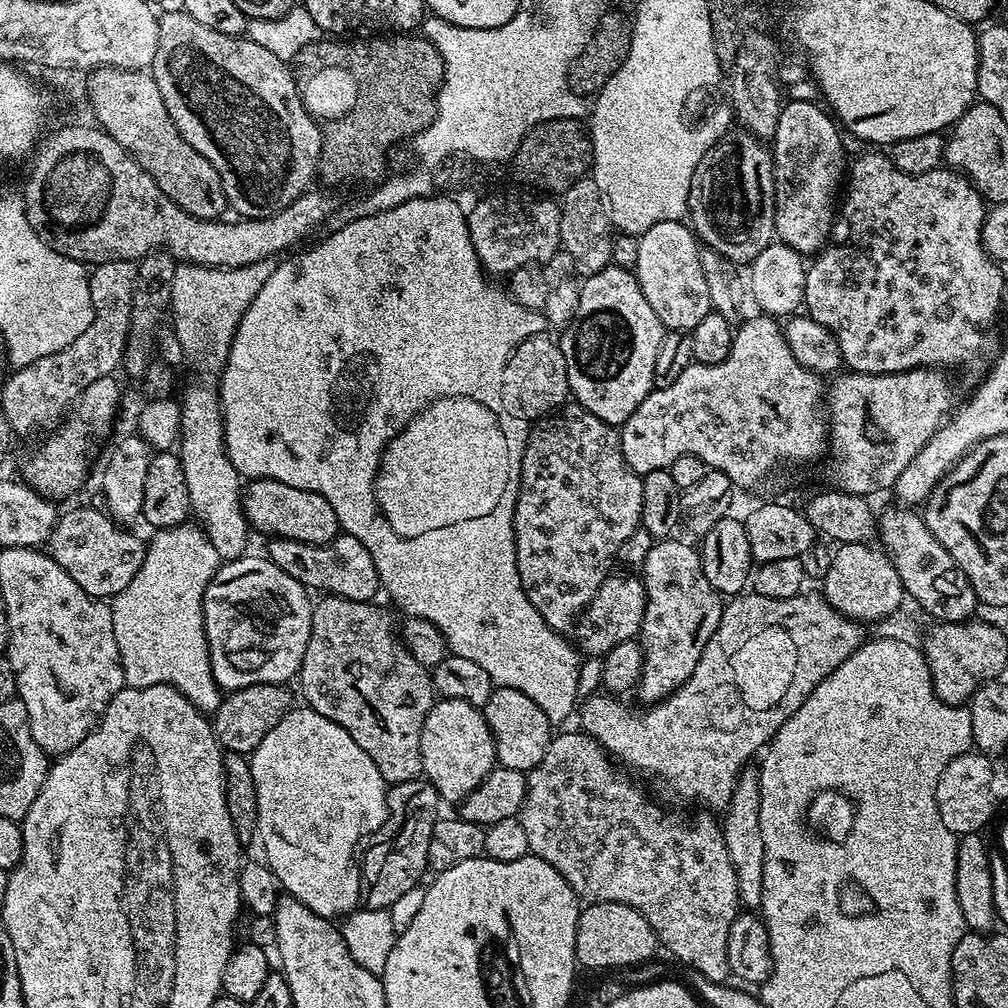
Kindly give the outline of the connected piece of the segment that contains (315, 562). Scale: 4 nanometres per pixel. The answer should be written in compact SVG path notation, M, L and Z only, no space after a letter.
M341 534L329 544L307 544L293 540L272 538L267 541L267 559L278 566L278 570L286 570L290 578L303 584L309 590L321 588L321 593L330 596L341 596L347 600L371 601L375 592L381 591L378 570L374 566L374 558L370 558L370 550L358 542L358 538Z

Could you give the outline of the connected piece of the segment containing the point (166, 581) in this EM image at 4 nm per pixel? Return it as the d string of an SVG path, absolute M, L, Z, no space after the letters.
M161 528L155 533L156 536L146 544L144 561L140 564L138 574L134 574L134 582L126 586L111 601L112 621L114 622L114 642L118 642L118 654L122 662L124 671L124 683L130 688L145 688L146 686L158 686L159 684L168 684L171 688L176 688L186 699L193 704L199 712L205 714L215 714L222 699L222 690L216 685L216 679L210 666L210 656L208 654L208 643L206 642L206 630L204 629L204 591L209 582L214 578L218 567L218 557L214 546L205 538L203 531L184 532L180 528Z

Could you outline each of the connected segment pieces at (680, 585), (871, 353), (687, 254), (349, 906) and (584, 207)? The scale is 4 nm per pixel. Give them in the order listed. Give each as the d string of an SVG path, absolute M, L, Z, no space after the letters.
M657 539L642 565L646 606L638 633L638 643L644 650L644 665L634 692L640 695L644 702L664 700L671 692L681 688L686 678L690 678L690 674L694 674L694 666L698 666L698 658L702 658L702 650L706 650L706 642L710 642L714 630L718 630L718 622L724 613L725 601L720 593L714 590L714 586L706 582L699 551L676 539Z
M868 150L865 156L860 156L856 161L851 161L850 167L846 172L846 191L842 196L842 212L844 208L844 220L845 224L840 228L840 245L837 248L828 246L823 249L815 257L816 260L813 264L807 265L807 272L805 274L805 288L804 288L804 301L803 307L806 309L807 315L811 316L814 322L818 322L822 326L826 326L826 330L830 330L830 334L834 334L834 338L838 342L840 347L840 359L845 365L853 372L873 372L875 376L882 374L883 372L908 372L911 368L939 368L949 370L948 368L965 368L968 372L980 372L979 374L987 373L988 369L992 367L994 363L994 357L998 352L998 343L996 344L996 315L1000 312L1000 299L1004 296L1004 276L1001 265L997 261L992 260L986 254L986 250L982 246L980 239L982 238L982 222L984 221L984 213L986 211L986 201L980 192L977 190L975 184L964 175L963 172L955 171L947 166L941 166L930 170L926 174L902 174L902 170L898 170L894 166L891 155L885 154L884 156L880 150Z
M676 221L658 222L650 226L638 236L638 260L634 269L637 282L640 283L642 294L646 294L646 302L650 302L650 310L658 314L658 318L664 324L665 329L674 332L691 333L702 318L706 318L708 312L713 311L710 288L706 284L706 277L700 261L701 245L698 243L691 227L687 223Z
M296 706L285 714L282 722L278 722L278 726L274 726L274 730L270 730L270 734L266 734L262 738L262 742L258 742L256 749L250 753L250 763L254 774L254 790L258 800L258 822L256 823L258 840L259 843L264 843L263 859L275 874L279 887L287 895L293 896L295 900L302 902L310 910L314 910L314 914L319 916L343 918L349 912L356 911L362 900L362 888L357 881L356 884L352 881L352 859L355 856L357 859L358 849L361 847L360 840L367 841L382 827L384 819L388 817L386 785L382 774L378 774L378 766L374 766L374 758L370 758L370 754L366 754L366 750L362 750L362 746L358 746L358 742L354 742L354 738L350 738L350 734L346 734L346 730L342 730L342 726L338 726L338 722L330 722L330 718L322 718L322 714L318 714L307 706Z
M583 176L569 185L563 191L562 197L559 222L561 249L576 262L574 268L581 275L579 277L587 278L600 273L611 263L614 239L606 201L598 186L588 176Z

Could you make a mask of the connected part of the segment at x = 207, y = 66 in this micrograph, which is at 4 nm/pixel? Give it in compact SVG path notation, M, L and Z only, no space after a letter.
M182 10L161 15L158 21L158 46L150 74L182 138L218 170L228 208L236 211L237 217L249 220L261 220L286 210L313 187L322 143L321 125L305 108L293 69L257 42L244 36L218 34L218 30L202 26L202 22L194 22Z

